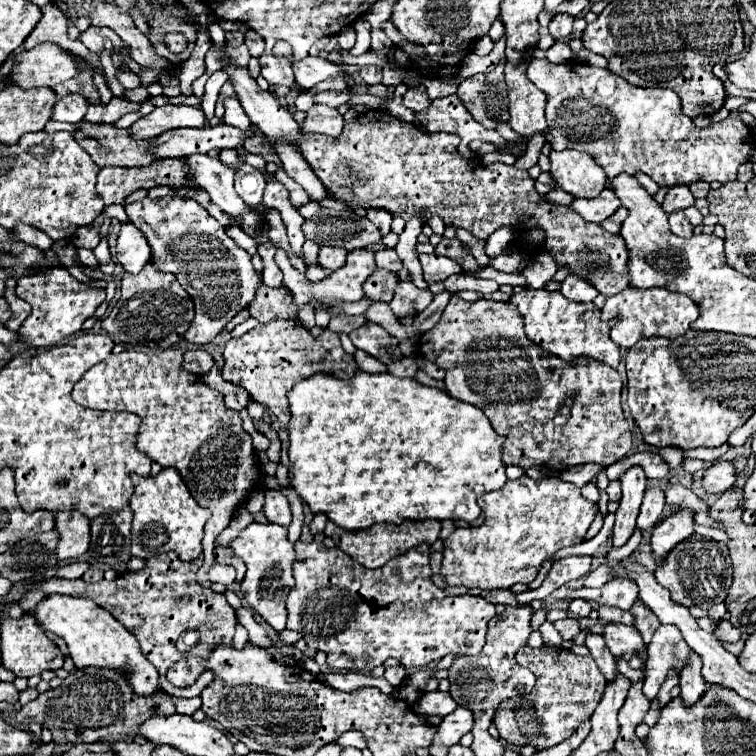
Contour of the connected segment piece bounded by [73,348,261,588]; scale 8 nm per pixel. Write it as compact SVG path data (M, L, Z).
M179 348L151 354L137 350L111 354L73 386L73 400L93 410L137 414L141 418L137 450L161 466L177 468L197 504L211 510L213 516L205 526L203 538L203 566L197 572L197 582L207 588L207 568L215 562L213 542L231 522L241 498L251 488L257 488L261 470L255 462L251 436L241 426L239 412L225 408L223 396L203 384L199 376L185 372L181 360L183 350Z

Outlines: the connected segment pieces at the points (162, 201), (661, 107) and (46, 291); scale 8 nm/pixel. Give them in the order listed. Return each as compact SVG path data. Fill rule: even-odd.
M163 196L157 200L143 198L127 204L129 220L145 234L151 246L151 260L159 272L173 274L185 292L193 298L195 318L183 338L195 346L209 344L235 314L245 310L253 300L257 288L263 284L261 274L253 268L251 254L239 248L225 232L225 228L209 216L209 212L191 198ZM197 234L201 238L181 238Z
M531 58L527 66L529 80L539 86L547 96L545 118L547 132L553 136L553 150L581 150L595 158L595 162L605 170L607 178L615 178L621 172L635 176L637 172L647 174L659 186L675 186L675 184L691 184L697 180L703 182L731 182L737 178L737 168L749 160L749 150L753 146L753 134L747 124L739 118L739 114L731 114L729 118L709 124L707 128L697 128L689 116L681 112L679 96L669 88L637 88L631 86L621 76L615 76L607 68L585 66L583 62L565 62L553 64L547 58L537 60Z
M49 268L37 272L35 276L23 276L17 280L15 294L31 304L31 314L21 324L17 336L19 342L31 348L51 348L67 336L73 336L81 330L83 322L91 318L97 306L105 300L105 290L95 290L83 282L77 282L65 268Z

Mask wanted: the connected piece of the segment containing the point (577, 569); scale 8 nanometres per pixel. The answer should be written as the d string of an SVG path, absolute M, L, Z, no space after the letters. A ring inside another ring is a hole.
M581 554L565 556L553 564L551 572L547 574L545 582L539 588L528 589L516 595L516 598L521 604L529 604L534 599L545 600L553 590L587 576L589 568L591 568L591 556L581 556Z

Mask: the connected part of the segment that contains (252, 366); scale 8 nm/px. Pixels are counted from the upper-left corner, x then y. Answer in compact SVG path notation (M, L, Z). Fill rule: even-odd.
M273 320L271 324L257 324L253 330L243 334L241 338L231 338L225 346L225 366L223 378L227 382L243 386L249 396L265 404L269 412L275 416L279 428L287 428L289 422L289 402L287 392L303 378L313 374L327 373L349 380L355 374L357 364L353 356L345 354L339 342L339 334L331 330L323 330L319 338L313 338L309 330L305 330L297 320ZM321 354L321 356L319 356ZM329 354L329 356L323 356ZM333 354L333 356L331 356Z

